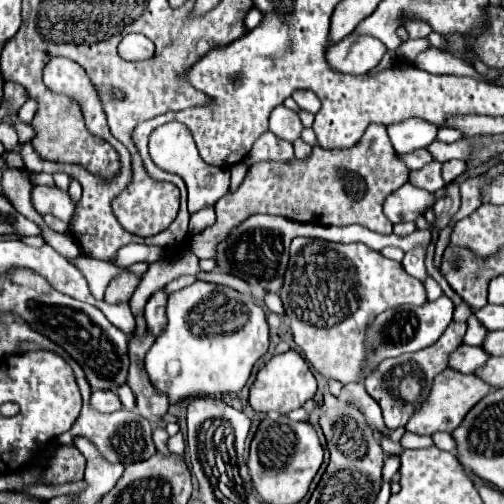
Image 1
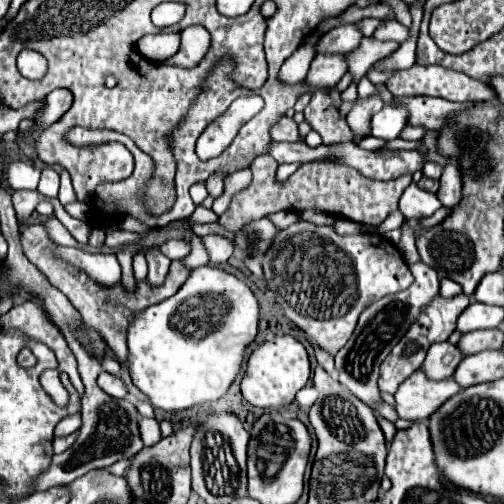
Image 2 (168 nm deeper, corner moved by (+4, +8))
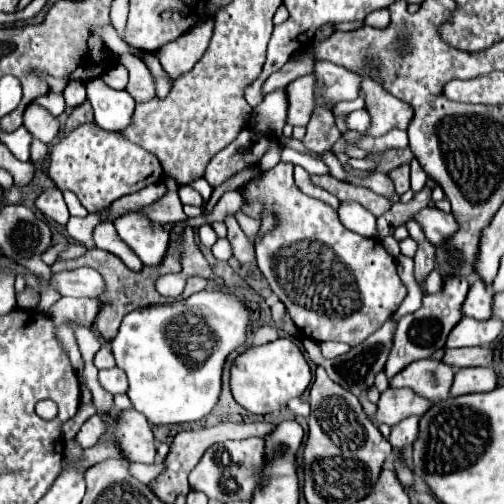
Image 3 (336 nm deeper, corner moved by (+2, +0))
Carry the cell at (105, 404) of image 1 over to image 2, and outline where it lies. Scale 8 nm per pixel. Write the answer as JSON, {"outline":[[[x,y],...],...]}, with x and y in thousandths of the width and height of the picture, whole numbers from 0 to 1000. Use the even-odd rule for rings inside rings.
{"outline":[[[198,738],[198,746],[194,746],[194,762],[198,762],[198,770],[206,774],[206,778],[214,778],[218,786],[226,786],[226,790],[246,790],[250,782],[254,782],[254,770],[250,770],[250,762],[242,758],[242,750],[238,746],[226,746],[226,742],[214,742],[214,738]]]}

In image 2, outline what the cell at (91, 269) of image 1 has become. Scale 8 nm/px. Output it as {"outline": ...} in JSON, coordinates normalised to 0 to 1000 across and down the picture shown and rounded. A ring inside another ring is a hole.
{"outline":[[[333,476],[317,488],[317,496],[325,496],[337,516],[361,516],[377,504],[377,488],[365,476]]]}

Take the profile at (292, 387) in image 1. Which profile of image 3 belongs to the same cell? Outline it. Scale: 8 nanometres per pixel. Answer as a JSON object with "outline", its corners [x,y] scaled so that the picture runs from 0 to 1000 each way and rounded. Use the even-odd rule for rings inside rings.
{"outline":[[[552,671],[524,687],[504,687],[476,702],[456,738],[456,766],[464,794],[500,821],[536,821],[567,810],[579,790],[603,782],[619,754],[615,726],[595,690],[571,675]]]}

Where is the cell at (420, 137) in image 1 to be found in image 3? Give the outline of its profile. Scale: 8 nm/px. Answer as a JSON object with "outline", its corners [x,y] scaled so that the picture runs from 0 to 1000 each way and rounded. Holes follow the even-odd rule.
{"outline":[[[706,218],[690,226],[690,258],[706,258],[726,266],[734,254],[734,230],[726,218]]]}

